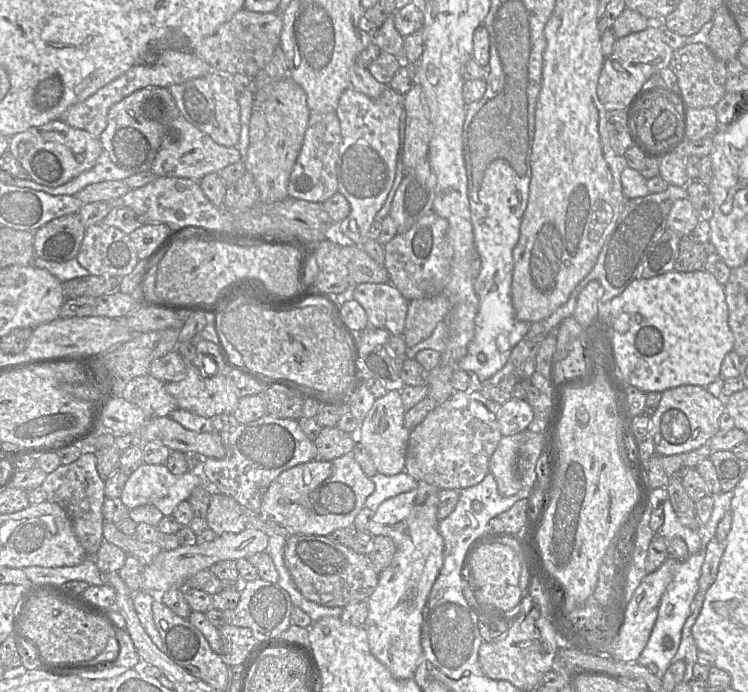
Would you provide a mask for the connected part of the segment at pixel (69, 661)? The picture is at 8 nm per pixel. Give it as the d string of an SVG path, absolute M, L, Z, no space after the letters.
M38 592L29 600L20 622L22 636L32 642L41 656L54 666L89 666L104 661L114 661L119 655L116 632L100 616L86 613L48 592Z

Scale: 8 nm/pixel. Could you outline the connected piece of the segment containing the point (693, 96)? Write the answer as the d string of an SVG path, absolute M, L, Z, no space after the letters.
M703 43L686 44L674 50L669 68L677 77L681 92L678 92L688 108L715 107L727 93L727 63L717 58Z

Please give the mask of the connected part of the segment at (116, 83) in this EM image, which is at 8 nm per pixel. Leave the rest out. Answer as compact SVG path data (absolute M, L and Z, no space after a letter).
M169 50L159 54L157 62L153 65L136 64L127 72L112 80L90 97L72 105L60 117L60 121L67 125L83 129L96 138L99 138L108 123L108 112L112 105L130 95L136 90L147 86L169 87L173 84L181 84L188 80L207 76L213 72L218 72L205 60L192 51Z

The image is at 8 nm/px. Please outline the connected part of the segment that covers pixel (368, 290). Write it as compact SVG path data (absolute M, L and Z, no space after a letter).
M390 282L358 284L353 297L364 308L370 327L403 336L409 301Z

